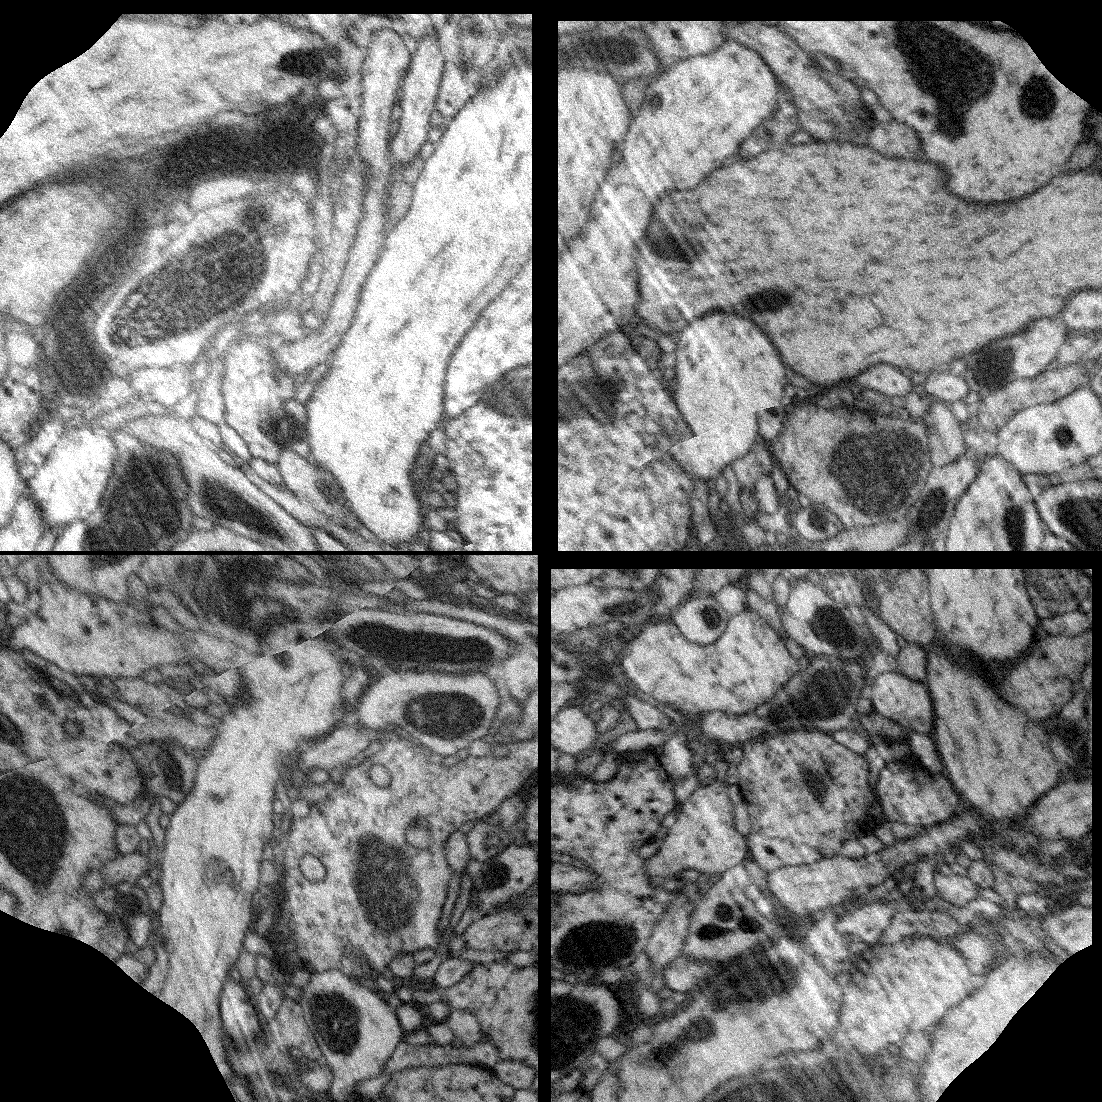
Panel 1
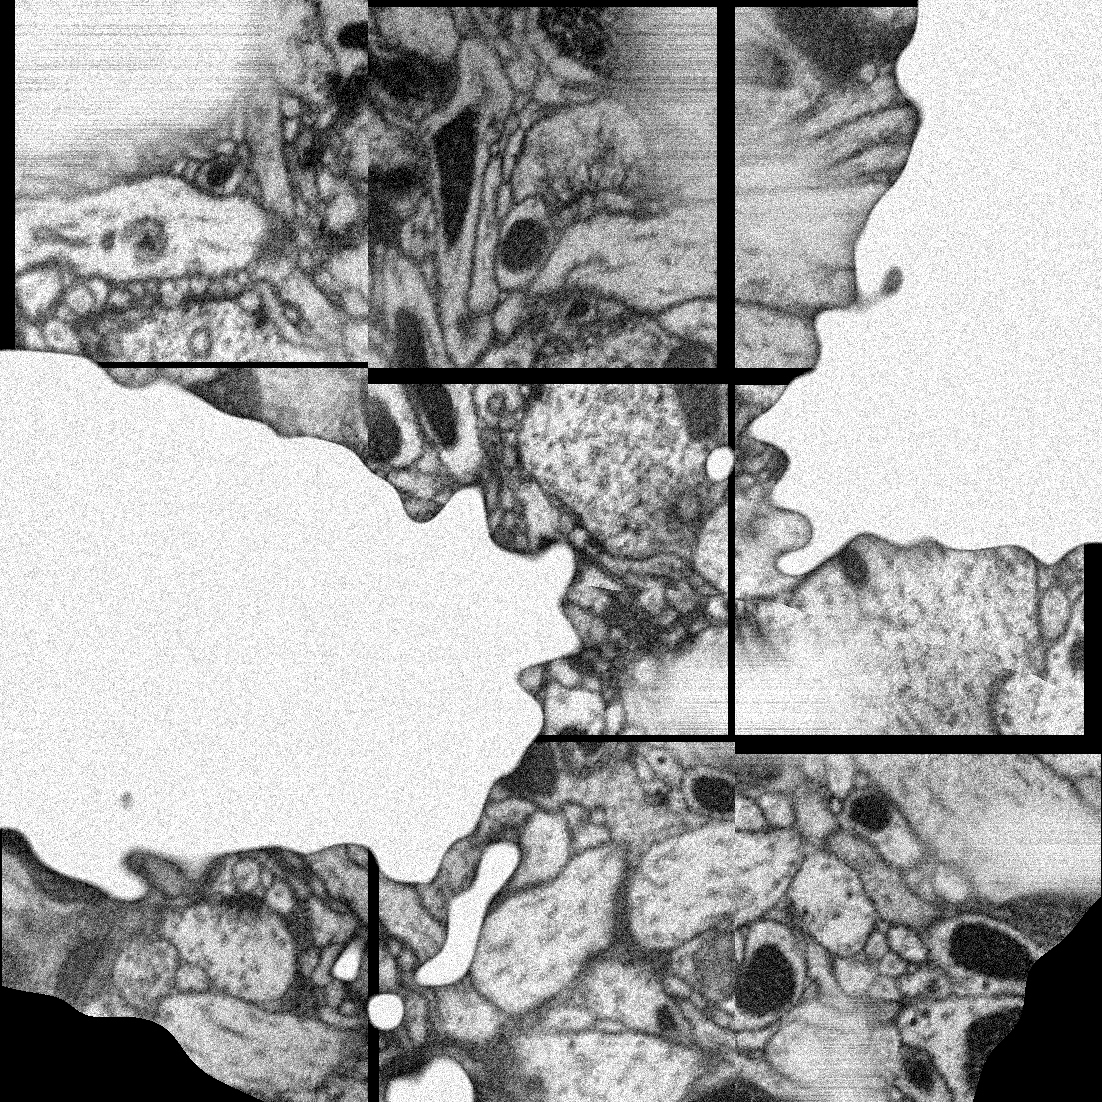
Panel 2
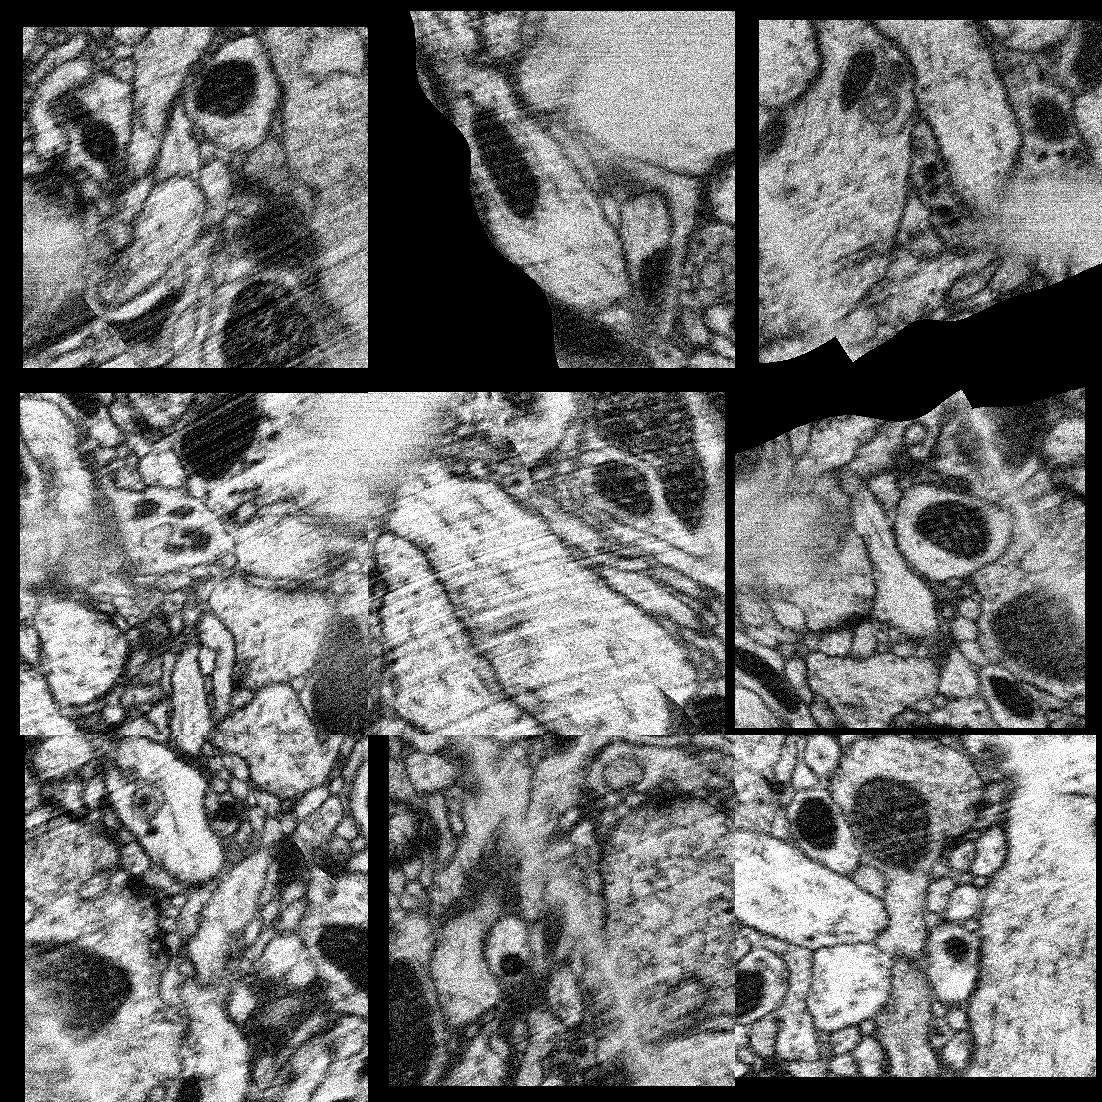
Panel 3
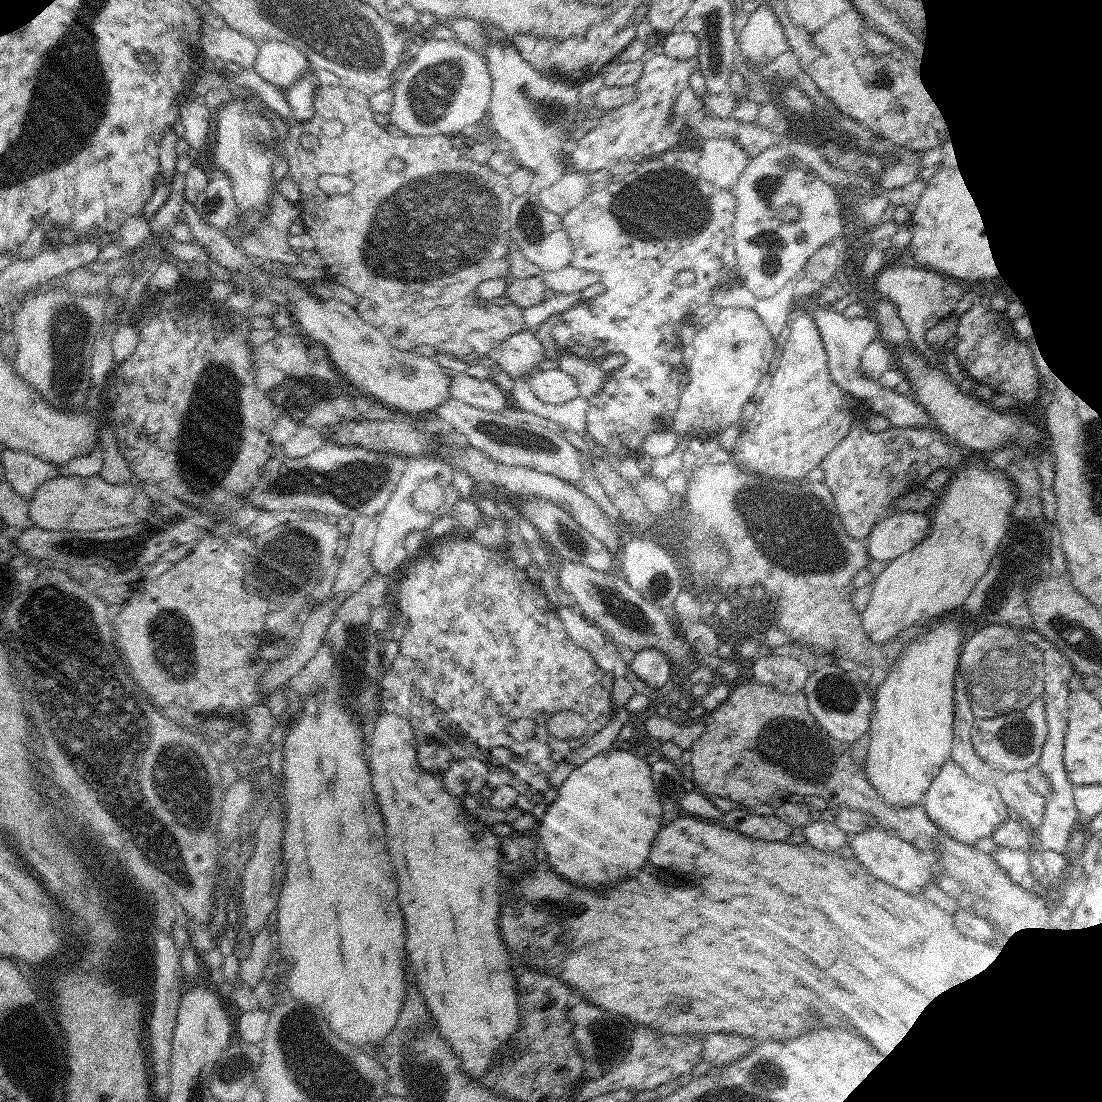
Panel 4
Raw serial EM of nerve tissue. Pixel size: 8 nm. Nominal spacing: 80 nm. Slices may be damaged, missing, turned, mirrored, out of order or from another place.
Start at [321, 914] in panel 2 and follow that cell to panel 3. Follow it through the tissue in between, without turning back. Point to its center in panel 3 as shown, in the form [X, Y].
[152, 693]

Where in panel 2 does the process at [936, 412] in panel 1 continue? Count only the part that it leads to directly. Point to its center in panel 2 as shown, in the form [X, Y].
[777, 806]

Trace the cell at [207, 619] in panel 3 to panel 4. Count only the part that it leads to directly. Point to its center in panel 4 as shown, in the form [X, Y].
[843, 341]

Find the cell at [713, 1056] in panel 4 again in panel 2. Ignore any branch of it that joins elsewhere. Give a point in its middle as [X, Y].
[1054, 606]

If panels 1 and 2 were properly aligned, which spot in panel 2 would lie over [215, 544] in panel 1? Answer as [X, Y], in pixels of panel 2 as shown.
[413, 157]

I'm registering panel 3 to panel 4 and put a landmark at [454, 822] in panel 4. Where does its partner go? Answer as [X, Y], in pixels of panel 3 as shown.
[399, 652]

